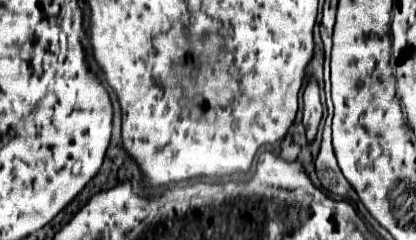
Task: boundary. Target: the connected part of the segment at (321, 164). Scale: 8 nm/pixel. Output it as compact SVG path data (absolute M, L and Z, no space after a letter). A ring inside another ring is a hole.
M330 120L324 126L322 132L322 144L320 144L320 152L316 158L316 176L322 184L324 190L338 194L342 198L352 198L356 200L356 194L352 190L352 186L346 182L346 178L342 176L338 164L336 164L336 156L334 156L334 148L332 148L332 132L330 132Z

